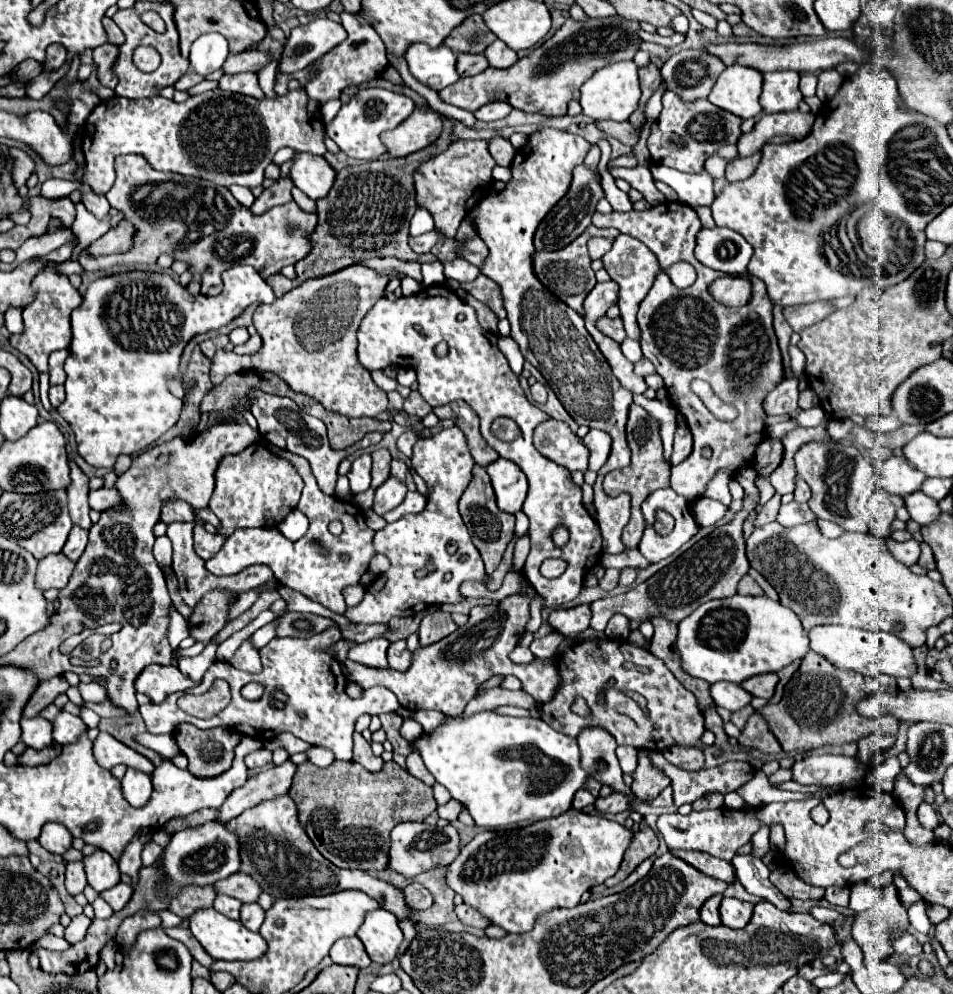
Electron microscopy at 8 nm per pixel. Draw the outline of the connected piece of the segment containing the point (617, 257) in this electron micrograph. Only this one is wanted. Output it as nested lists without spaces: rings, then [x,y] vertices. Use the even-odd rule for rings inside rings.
[[[618,235],[614,239],[612,249],[602,257],[602,261],[604,261],[604,269],[610,273],[610,277],[620,287],[618,307],[620,307],[620,313],[622,313],[622,321],[624,321],[626,335],[630,339],[636,339],[638,341],[640,339],[640,331],[638,331],[638,325],[636,325],[636,311],[638,311],[640,301],[646,297],[648,289],[652,287],[652,277],[656,277],[658,259],[656,259],[656,255],[642,241],[636,241],[630,235]]]

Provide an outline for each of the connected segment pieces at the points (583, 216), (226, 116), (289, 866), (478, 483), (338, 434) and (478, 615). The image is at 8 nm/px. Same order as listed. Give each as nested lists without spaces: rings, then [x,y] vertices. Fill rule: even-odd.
[[[578,165],[574,169],[574,179],[572,179],[572,185],[570,185],[566,197],[556,207],[552,207],[550,213],[544,217],[542,223],[546,223],[546,237],[544,235],[534,237],[536,249],[556,251],[556,249],[562,249],[564,245],[570,245],[576,237],[580,237],[586,231],[586,227],[590,225],[590,219],[596,211],[596,205],[602,197],[604,197],[604,189],[602,189],[600,177],[594,171],[590,171],[586,165]]]
[[[222,89],[206,91],[202,95],[188,97],[182,103],[174,103],[172,99],[164,97],[152,97],[152,99],[124,99],[124,97],[112,97],[106,101],[100,101],[90,117],[84,123],[84,139],[82,139],[82,151],[86,157],[86,169],[82,175],[82,183],[88,185],[94,193],[106,195],[106,191],[114,185],[114,159],[118,155],[142,155],[152,169],[156,171],[170,171],[180,175],[192,175],[206,181],[212,181],[222,187],[230,185],[242,185],[242,187],[258,187],[264,179],[264,169],[270,165],[274,153],[282,147],[290,147],[294,151],[308,151],[314,155],[324,155],[324,121],[320,113],[318,101],[310,99],[300,89],[290,89],[284,97],[274,99],[254,99],[240,93],[228,93]]]
[[[288,795],[260,803],[260,807],[252,807],[242,815],[234,817],[228,827],[236,831],[242,843],[242,867],[240,871],[254,877],[264,893],[272,897],[306,897],[306,895],[330,895],[340,889],[356,889],[364,891],[368,897],[376,899],[382,909],[388,909],[396,915],[398,921],[410,919],[410,907],[404,901],[402,889],[370,877],[366,871],[350,871],[332,865],[324,859],[318,849],[308,841],[304,829],[300,829],[296,805]]]
[[[474,465],[474,469],[472,469],[472,481],[466,487],[464,495],[460,497],[460,515],[462,515],[466,527],[468,527],[470,535],[472,535],[472,541],[474,541],[476,549],[480,551],[480,555],[484,559],[486,573],[490,575],[496,569],[496,565],[500,563],[506,545],[514,537],[514,515],[504,513],[504,511],[498,509],[496,495],[494,495],[494,489],[490,485],[490,477],[488,477],[486,469],[480,467],[480,465]]]
[[[322,409],[322,419],[328,427],[328,439],[330,439],[330,447],[332,449],[346,449],[352,443],[360,441],[366,433],[370,431],[380,431],[380,433],[388,433],[390,431],[390,421],[380,423],[374,417],[364,417],[364,419],[352,419],[346,415],[338,415],[332,411]]]
[[[524,577],[524,585],[520,593],[510,595],[498,603],[474,607],[470,611],[470,621],[464,627],[458,627],[452,635],[440,639],[438,643],[432,643],[430,647],[420,647],[414,651],[412,665],[408,671],[400,673],[394,669],[376,669],[368,667],[356,661],[346,659],[344,671],[346,677],[364,689],[382,685],[390,689],[398,703],[410,711],[418,709],[436,709],[446,715],[460,715],[466,707],[466,703],[478,693],[480,685],[486,683],[490,677],[500,675],[514,675],[522,681],[522,689],[534,697],[536,703],[548,701],[552,693],[556,691],[556,665],[552,659],[534,659],[528,665],[516,665],[510,661],[510,651],[518,645],[522,633],[526,631],[526,625],[530,621],[530,601],[534,597],[534,589],[530,581]]]

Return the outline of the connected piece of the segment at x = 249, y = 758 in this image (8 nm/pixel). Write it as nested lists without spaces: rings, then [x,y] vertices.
[[[264,747],[244,757],[244,763],[246,763],[248,769],[252,769],[252,767],[264,767],[264,765],[268,765],[270,761],[272,761],[272,751],[268,751],[268,749],[264,749]]]

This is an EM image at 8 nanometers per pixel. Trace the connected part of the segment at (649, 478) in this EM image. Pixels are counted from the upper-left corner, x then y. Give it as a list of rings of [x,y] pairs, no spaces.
[[[632,403],[630,405],[630,415],[628,415],[628,425],[626,425],[626,435],[628,435],[628,445],[632,449],[632,465],[626,469],[614,470],[604,478],[604,491],[610,495],[620,495],[628,493],[632,499],[632,517],[628,525],[622,531],[622,543],[628,547],[638,547],[638,541],[646,529],[641,505],[642,501],[656,489],[668,487],[670,485],[670,465],[664,463],[662,459],[662,439],[660,439],[660,425],[656,423],[654,417],[650,417],[640,405]]]

